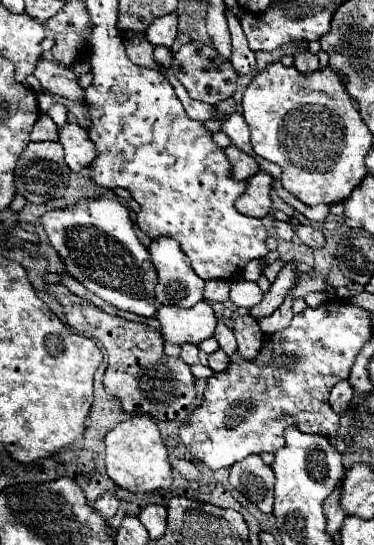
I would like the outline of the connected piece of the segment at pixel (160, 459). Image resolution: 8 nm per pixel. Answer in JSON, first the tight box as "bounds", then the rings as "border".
{"bounds":[106,416,172,494],"border":[[[132,416],[120,422],[106,436],[106,472],[122,488],[138,494],[168,490],[172,486],[172,466],[166,444],[150,416]]]}

